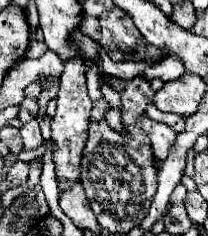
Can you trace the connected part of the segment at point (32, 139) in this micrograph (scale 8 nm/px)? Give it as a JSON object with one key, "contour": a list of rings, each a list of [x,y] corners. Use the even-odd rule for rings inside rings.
{"contour":[[[37,120],[27,122],[21,128],[21,136],[23,136],[23,142],[25,142],[25,150],[35,150],[35,148],[43,146],[43,136],[41,136],[41,130],[39,130]]]}

